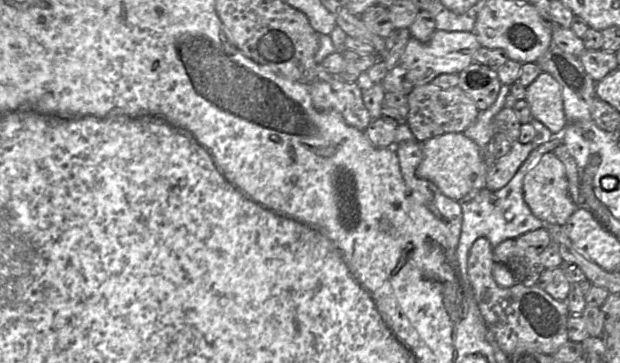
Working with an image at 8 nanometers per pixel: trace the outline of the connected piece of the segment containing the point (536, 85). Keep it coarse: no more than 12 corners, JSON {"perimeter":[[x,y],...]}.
{"perimeter":[[546,72],[526,87],[532,118],[554,136],[567,124],[560,84]]}

